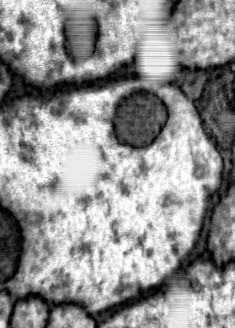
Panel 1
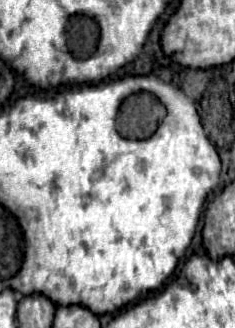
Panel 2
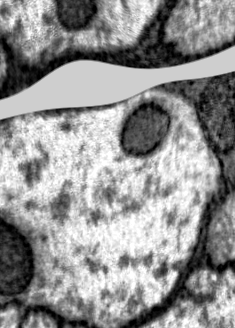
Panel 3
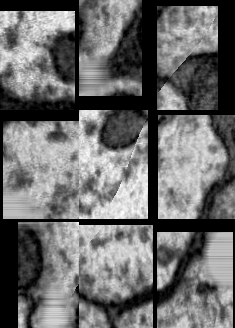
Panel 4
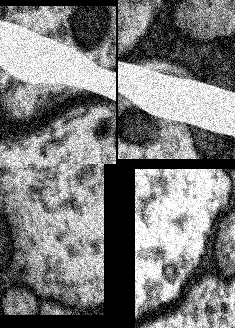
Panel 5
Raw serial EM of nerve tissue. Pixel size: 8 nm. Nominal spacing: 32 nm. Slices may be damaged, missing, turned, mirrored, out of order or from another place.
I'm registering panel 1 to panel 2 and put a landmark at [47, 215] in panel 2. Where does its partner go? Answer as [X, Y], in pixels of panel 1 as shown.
[49, 218]

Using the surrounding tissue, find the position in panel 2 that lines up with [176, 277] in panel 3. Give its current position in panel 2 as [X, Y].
[172, 263]

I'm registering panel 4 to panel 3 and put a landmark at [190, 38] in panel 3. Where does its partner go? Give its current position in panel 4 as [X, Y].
[167, 65]

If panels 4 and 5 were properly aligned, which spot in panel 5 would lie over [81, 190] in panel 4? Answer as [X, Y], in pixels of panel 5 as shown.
[74, 183]

